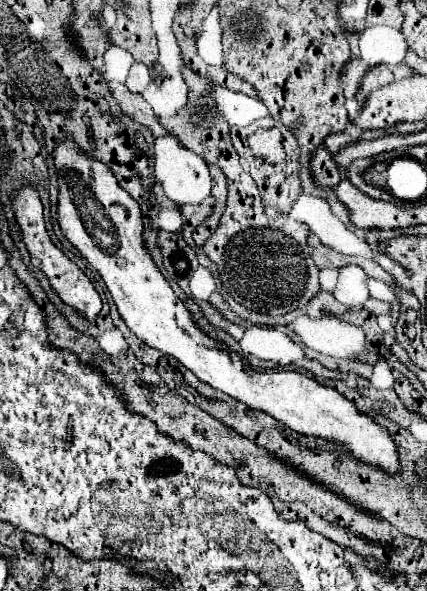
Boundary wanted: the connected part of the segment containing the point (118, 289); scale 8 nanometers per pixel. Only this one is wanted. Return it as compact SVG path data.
M64 140L54 150L54 166L58 170L60 184L60 228L74 248L90 262L90 266L98 270L120 316L142 342L174 356L202 382L254 410L274 416L294 432L340 442L354 458L380 466L386 472L398 472L398 454L390 434L370 416L358 412L354 404L334 388L322 386L312 376L302 372L254 370L242 362L238 352L200 330L190 310L178 300L144 246L144 228L138 202L118 186L116 178L102 162L90 160L76 148L74 142Z

